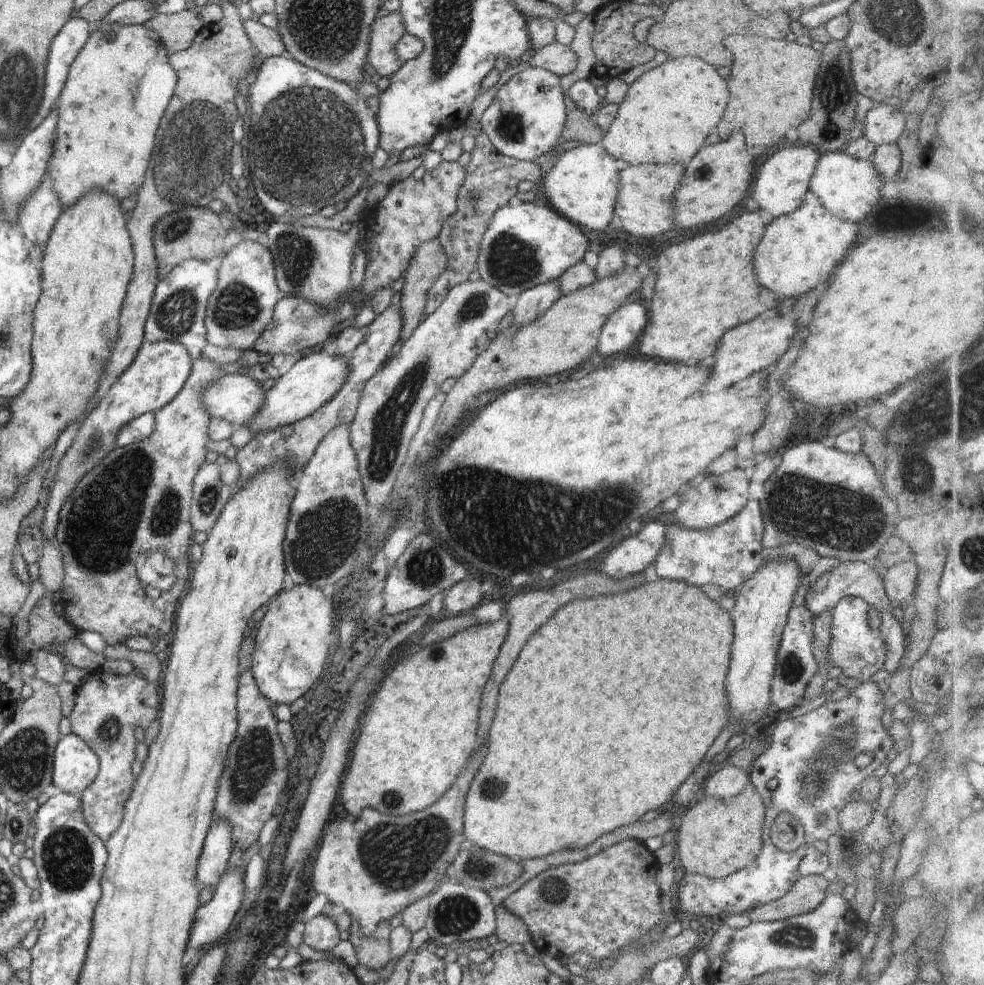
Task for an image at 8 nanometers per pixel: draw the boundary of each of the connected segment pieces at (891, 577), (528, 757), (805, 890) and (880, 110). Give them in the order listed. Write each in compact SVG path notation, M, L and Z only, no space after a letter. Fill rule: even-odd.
M910 560L896 563L880 574L886 594L895 606L912 602L918 573L918 565Z
M658 577L656 581L646 582L644 586L638 586L626 594L606 594L598 598L571 600L562 605L546 624L528 639L520 651L515 666L506 675L502 686L499 686L500 696L496 706L496 718L489 730L488 752L484 757L484 764L480 766L480 770L477 770L466 793L463 814L463 835L466 842L485 851L523 861L528 858L548 856L564 848L582 849L603 834L638 821L650 810L662 811L668 806L679 786L686 782L699 766L710 745L728 724L729 704L725 691L725 678L733 640L734 623L729 613L716 601L710 599L702 591L702 587L688 584L686 581ZM540 642L542 642L542 650L550 652L550 658L548 656L538 658L536 672L546 672L546 674L534 674L534 646Z
M823 876L799 877L782 898L757 906L746 914L752 923L773 923L812 912L827 896L829 884Z
M879 103L865 114L865 137L877 147L896 143L905 130L906 110Z

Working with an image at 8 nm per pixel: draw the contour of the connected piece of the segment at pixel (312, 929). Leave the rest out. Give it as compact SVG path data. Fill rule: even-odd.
M327 915L315 916L304 926L303 943L316 951L328 953L341 940L335 921Z

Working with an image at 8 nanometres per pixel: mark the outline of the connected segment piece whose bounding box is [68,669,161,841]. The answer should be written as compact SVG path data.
M104 669L92 670L75 689L75 705L69 716L71 733L81 738L99 758L99 771L92 784L80 794L88 826L103 840L111 837L123 819L125 804L134 786L132 762L137 725L146 728L159 716L158 685L141 674L117 675Z

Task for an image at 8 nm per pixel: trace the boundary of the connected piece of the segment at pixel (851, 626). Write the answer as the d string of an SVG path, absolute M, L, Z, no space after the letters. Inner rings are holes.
M845 596L833 608L832 622L829 628L831 639L825 643L830 668L838 666L842 670L841 676L856 678L861 683L870 681L870 677L884 666L887 651L884 639L881 637L881 629L872 629L868 625L870 607L859 596Z

